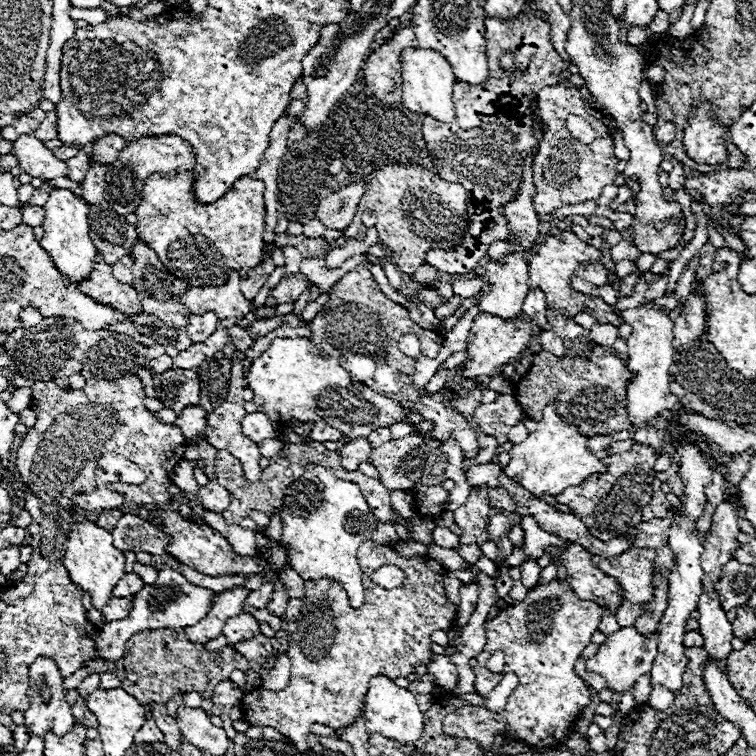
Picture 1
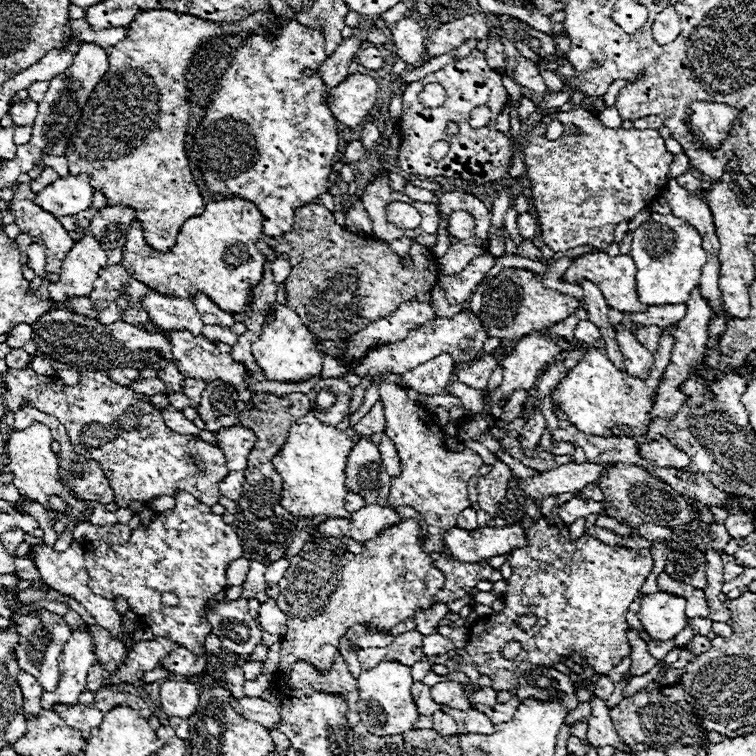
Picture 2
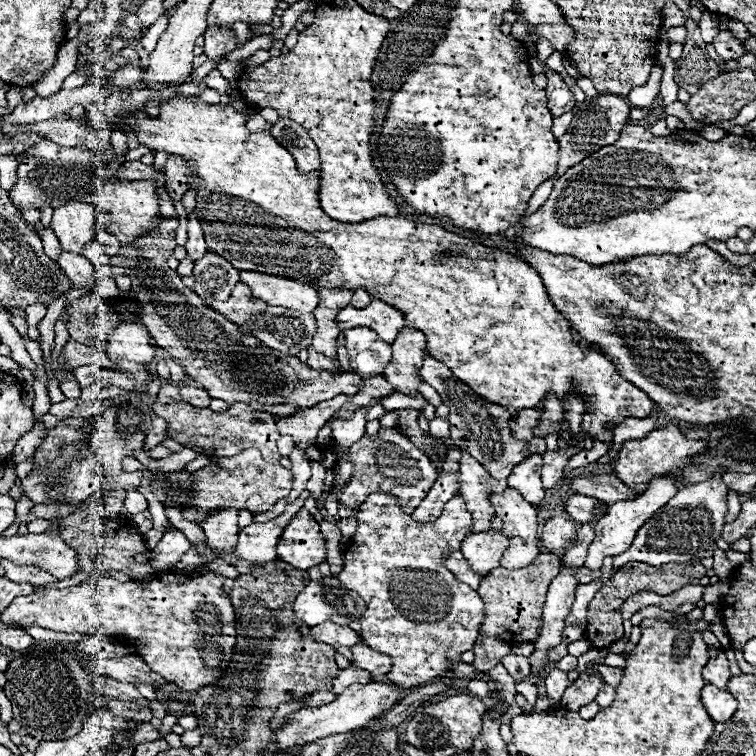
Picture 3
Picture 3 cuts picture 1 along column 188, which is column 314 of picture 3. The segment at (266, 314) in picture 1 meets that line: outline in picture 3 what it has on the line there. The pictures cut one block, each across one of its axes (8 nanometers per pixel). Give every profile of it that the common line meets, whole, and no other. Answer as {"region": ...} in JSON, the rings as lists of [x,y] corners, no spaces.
{"region":[[[240,272],[240,282],[252,288],[252,294],[270,306],[282,306],[298,312],[314,312],[318,306],[318,290],[298,280],[268,276],[260,272]]]}

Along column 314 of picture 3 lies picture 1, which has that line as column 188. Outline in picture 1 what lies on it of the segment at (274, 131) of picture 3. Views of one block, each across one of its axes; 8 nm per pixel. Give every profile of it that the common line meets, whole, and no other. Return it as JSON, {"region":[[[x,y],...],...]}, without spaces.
{"region":[[[160,136],[160,138],[140,138],[136,142],[128,142],[124,152],[120,152],[120,160],[110,166],[108,170],[108,188],[106,200],[114,212],[126,216],[132,214],[140,202],[142,184],[154,172],[184,172],[194,168],[194,154],[190,144],[184,144],[178,136]]]}

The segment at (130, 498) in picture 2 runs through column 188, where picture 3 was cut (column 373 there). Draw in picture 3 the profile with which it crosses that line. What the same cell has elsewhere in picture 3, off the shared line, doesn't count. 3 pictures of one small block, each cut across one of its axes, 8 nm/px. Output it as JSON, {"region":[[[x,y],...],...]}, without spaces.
{"region":[[[394,428],[380,430],[374,436],[362,436],[356,444],[352,444],[348,456],[354,464],[352,480],[346,484],[346,488],[334,490],[338,504],[344,504],[348,508],[358,508],[374,492],[386,492],[398,498],[398,504],[404,508],[404,512],[412,514],[414,508],[418,508],[418,504],[426,498],[426,492],[436,480],[434,464],[424,456],[422,450],[418,450],[406,436],[398,434]]]}

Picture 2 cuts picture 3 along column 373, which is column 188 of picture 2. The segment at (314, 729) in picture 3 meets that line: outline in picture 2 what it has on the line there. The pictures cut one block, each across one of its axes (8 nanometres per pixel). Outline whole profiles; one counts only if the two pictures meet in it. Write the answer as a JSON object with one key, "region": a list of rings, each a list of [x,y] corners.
{"region":[[[166,680],[160,686],[160,708],[168,716],[190,718],[200,704],[200,692],[186,680]]]}

